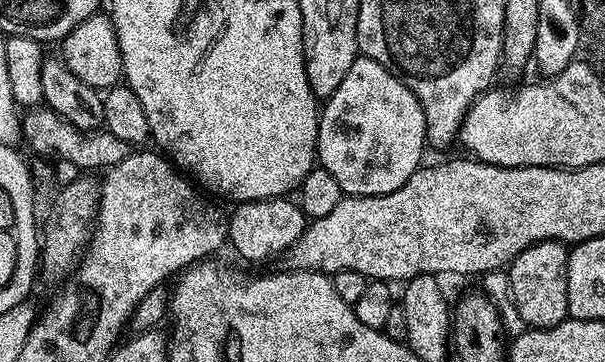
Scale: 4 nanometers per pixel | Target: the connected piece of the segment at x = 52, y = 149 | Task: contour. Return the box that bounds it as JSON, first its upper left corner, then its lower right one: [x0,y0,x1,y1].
[21,109,133,169]

